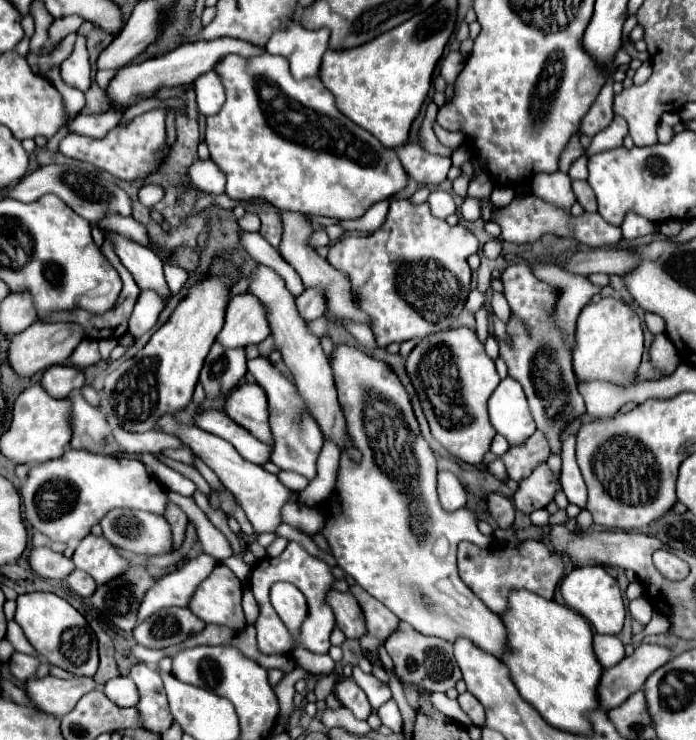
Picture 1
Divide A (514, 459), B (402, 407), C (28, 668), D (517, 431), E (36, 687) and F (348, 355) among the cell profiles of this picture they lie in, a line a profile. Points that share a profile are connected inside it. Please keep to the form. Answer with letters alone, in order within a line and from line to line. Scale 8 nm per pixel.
A
B F
C
D
E

